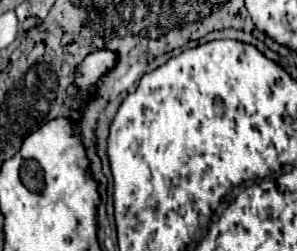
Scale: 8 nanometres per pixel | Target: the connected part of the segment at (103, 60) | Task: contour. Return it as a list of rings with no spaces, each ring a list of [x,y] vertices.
[[[99,49],[99,51],[91,51],[81,61],[81,65],[77,65],[77,69],[75,69],[77,75],[73,77],[73,85],[85,97],[83,99],[83,105],[95,101],[101,77],[105,73],[109,73],[117,65],[117,59],[119,59],[117,53],[113,53],[109,49]]]

